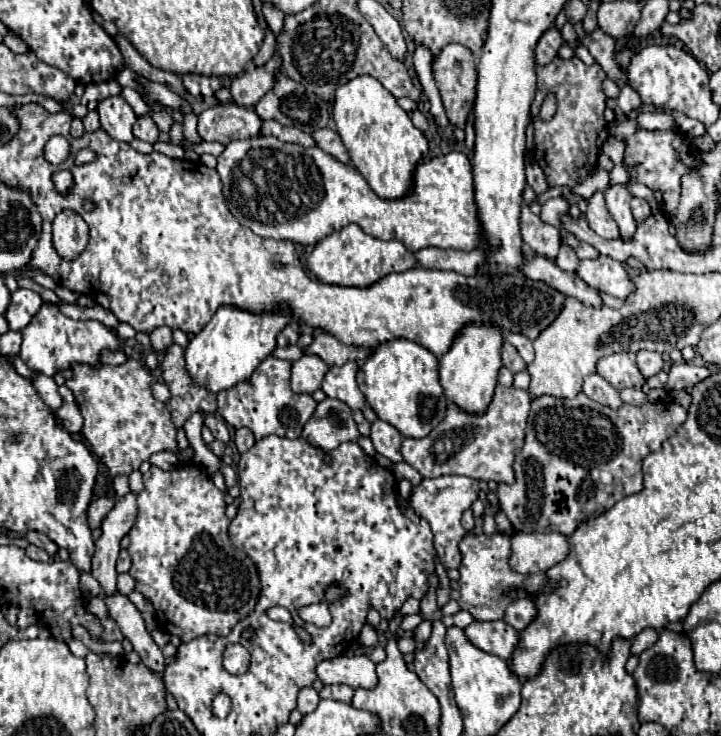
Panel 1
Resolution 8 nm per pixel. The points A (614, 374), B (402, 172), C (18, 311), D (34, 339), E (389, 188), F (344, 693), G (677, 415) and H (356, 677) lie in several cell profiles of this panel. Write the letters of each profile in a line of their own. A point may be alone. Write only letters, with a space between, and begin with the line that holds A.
A
B E
C
D
F
G
H

